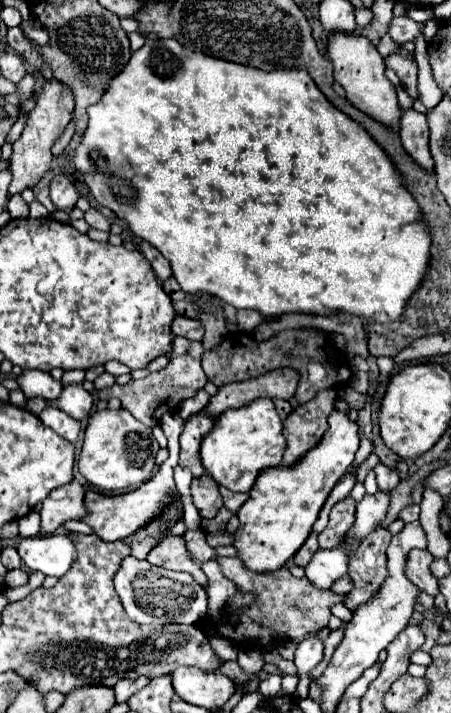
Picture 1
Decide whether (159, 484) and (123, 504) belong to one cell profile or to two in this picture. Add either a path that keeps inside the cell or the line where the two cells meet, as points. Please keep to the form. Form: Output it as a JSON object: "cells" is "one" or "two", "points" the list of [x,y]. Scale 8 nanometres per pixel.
{"cells":"one","points":[[143,496]]}

